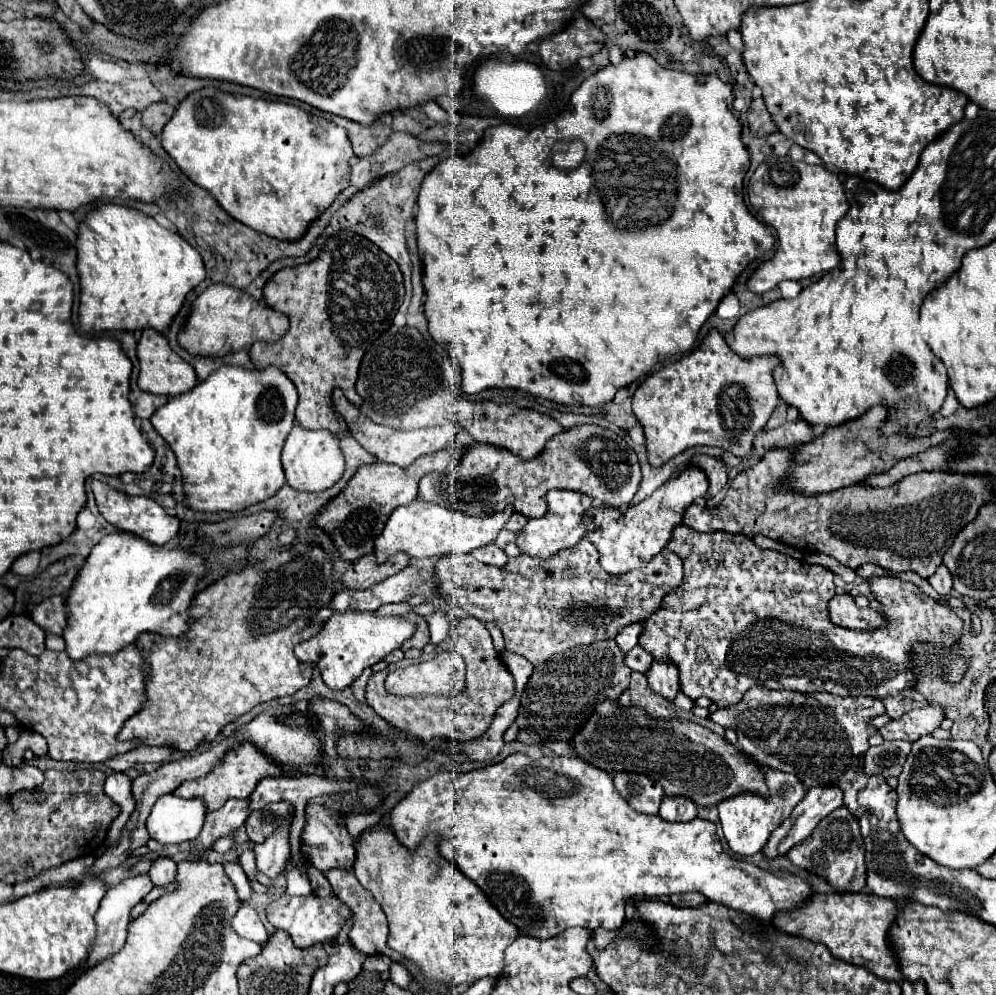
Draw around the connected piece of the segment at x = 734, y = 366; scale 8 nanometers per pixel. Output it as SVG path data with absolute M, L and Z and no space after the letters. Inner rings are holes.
M712 329L704 341L704 347L698 347L696 351L688 353L686 357L678 359L676 363L662 367L660 371L646 377L646 381L640 383L640 387L634 393L632 409L644 427L646 435L646 449L648 449L648 461L658 467L666 463L668 459L676 457L688 447L694 445L712 445L712 447L724 447L726 451L732 451L738 457L746 457L752 451L752 441L772 415L776 403L778 403L778 391L772 379L772 369L780 363L778 357L752 357L744 359L736 355L718 329Z

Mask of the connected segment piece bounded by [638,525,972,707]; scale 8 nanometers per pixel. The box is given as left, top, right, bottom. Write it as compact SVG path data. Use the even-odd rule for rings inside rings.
M678 525L672 531L668 549L684 561L684 581L674 593L666 595L658 613L644 621L644 633L640 635L640 645L654 655L654 659L672 659L680 663L708 661L708 677L698 673L698 663L694 667L680 665L680 689L698 699L700 695L710 697L718 707L738 703L744 693L754 685L766 685L770 689L792 689L800 693L828 691L834 695L868 695L868 697L890 697L906 689L916 689L922 681L924 667L930 663L942 665L942 681L946 685L958 685L970 667L970 657L952 653L924 653L916 649L916 643L934 645L936 649L946 649L960 643L964 621L948 607L936 599L922 593L914 583L900 581L898 577L874 577L870 587L878 603L882 605L884 625L876 631L850 631L832 625L828 619L828 601L836 595L832 581L832 571L820 565L808 565L780 551L762 551L756 545L744 545L750 541L746 535L732 535L724 531L698 533L686 525Z

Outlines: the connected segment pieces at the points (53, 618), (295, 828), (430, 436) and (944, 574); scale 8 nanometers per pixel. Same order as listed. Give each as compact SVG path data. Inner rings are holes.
M54 595L54 597L42 601L40 605L34 607L32 621L36 625L40 625L40 629L44 629L46 633L50 631L50 633L62 637L64 629L68 627L68 607L66 607L66 599L62 595Z
M322 775L310 777L264 777L254 793L250 795L250 809L260 809L268 803L288 801L295 808L295 818L290 829L291 860L298 863L300 860L300 835L305 825L305 809L308 801L318 795L332 795L338 793L342 785L338 781L326 781Z
M334 389L334 393L332 393L332 403L334 403L334 407L342 413L344 421L348 423L350 433L354 435L354 439L356 439L368 453L372 453L378 461L396 463L398 467L408 467L408 465L412 465L418 457L448 447L448 445L452 443L452 439L456 437L456 433L460 431L460 425L456 425L456 423L452 423L452 421L448 421L448 423L444 423L444 425L438 425L438 427L412 429L412 431L402 431L402 429L378 425L378 423L374 423L372 419L368 419L366 415L362 415L362 411L360 411L356 405L352 405L352 403L344 397L344 393L342 393L340 389Z
M944 565L938 567L938 573L934 573L934 577L930 577L928 583L932 585L934 591L938 591L940 597L948 597L952 593L952 577Z

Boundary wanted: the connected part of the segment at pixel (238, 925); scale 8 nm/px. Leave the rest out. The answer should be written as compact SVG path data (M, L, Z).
M242 903L242 907L238 909L238 913L234 915L232 919L232 927L238 935L242 935L244 939L250 939L250 941L256 941L260 945L264 945L268 941L268 933L264 929L264 923L260 921L258 913L248 905L248 903Z

